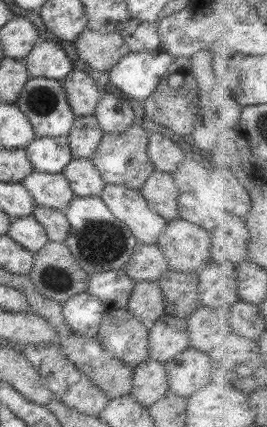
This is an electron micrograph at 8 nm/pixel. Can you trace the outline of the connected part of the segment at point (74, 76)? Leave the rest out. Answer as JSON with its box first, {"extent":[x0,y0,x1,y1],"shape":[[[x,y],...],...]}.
{"extent":[60,67,101,116],"shape":[[[79,67],[72,69],[60,81],[70,110],[75,116],[90,116],[95,113],[95,106],[101,98],[99,83],[93,83]]]}

